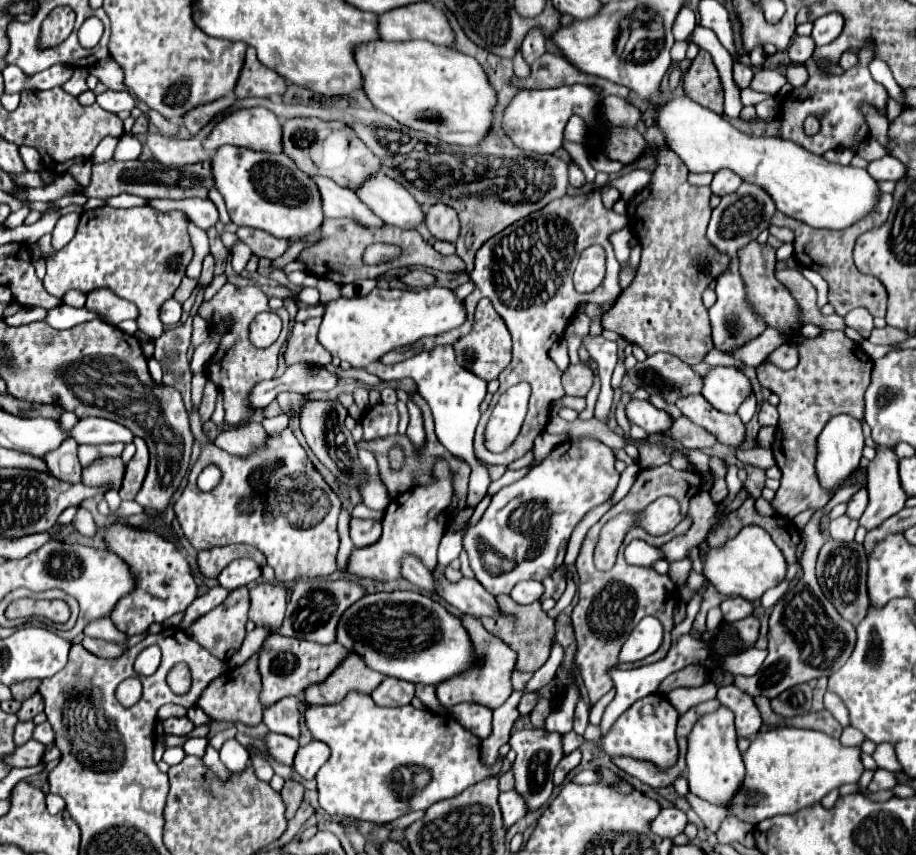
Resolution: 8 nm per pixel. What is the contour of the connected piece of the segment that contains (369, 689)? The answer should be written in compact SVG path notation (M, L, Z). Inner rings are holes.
M354 652L328 676L326 682L306 688L308 704L338 704L348 692L372 694L386 676L370 670Z

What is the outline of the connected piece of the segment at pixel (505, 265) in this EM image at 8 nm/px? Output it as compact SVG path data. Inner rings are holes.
M636 168L628 174L622 174L620 178L606 182L604 186L592 188L590 192L580 192L576 196L566 194L558 200L552 200L548 206L534 212L532 216L526 216L524 220L510 224L508 228L504 228L504 232L486 240L480 246L480 250L476 252L476 266L470 274L470 278L476 282L476 290L464 300L466 310L468 310L468 318L474 318L476 304L482 296L490 298L496 312L500 312L500 316L504 318L504 322L512 334L512 342L514 342L512 362L508 364L508 368L504 368L500 372L500 378L498 378L500 388L494 394L494 398L498 400L500 394L504 394L510 386L514 386L518 382L528 382L532 388L524 428L520 430L520 436L512 442L512 446L506 448L504 452L494 454L494 452L488 452L488 448L484 448L484 428L488 424L488 416L492 414L492 410L488 408L482 414L480 424L476 428L476 438L474 438L474 450L480 460L484 460L488 464L508 466L516 458L524 456L532 448L534 438L546 428L548 416L550 416L548 414L550 402L564 396L564 390L560 384L562 372L548 356L548 350L552 348L554 342L562 340L562 334L580 304L584 304L584 302L596 302L596 304L612 302L612 300L616 300L616 296L622 290L618 284L620 264L614 256L614 248L610 244L610 234L622 230L628 224L628 218L618 216L616 212L604 208L602 188L612 186L622 194L622 198L626 202L630 202L638 192L642 192L650 184L650 180L652 180L652 170ZM592 244L600 244L606 250L606 276L604 276L604 282L594 292L580 294L574 288L572 274L576 270L580 254Z

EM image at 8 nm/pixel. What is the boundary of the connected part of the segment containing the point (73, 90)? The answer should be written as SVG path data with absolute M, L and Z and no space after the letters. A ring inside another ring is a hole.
M74 68L72 78L70 78L66 84L62 84L64 92L68 92L68 94L72 94L72 96L78 96L80 92L88 90L88 86L86 86L88 74L90 74L90 70L86 70L86 68Z

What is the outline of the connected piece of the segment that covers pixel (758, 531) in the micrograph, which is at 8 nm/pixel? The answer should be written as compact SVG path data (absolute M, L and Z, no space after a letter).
M746 526L736 538L728 540L724 548L708 550L708 560L704 564L704 576L720 594L740 596L748 602L760 600L768 588L778 586L786 578L786 570L788 564L784 554L760 526Z

